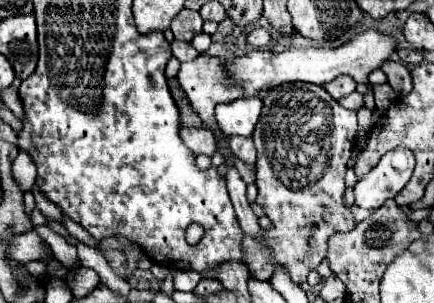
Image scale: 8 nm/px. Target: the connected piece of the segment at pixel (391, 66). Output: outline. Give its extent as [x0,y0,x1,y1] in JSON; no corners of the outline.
[382,61,412,97]

